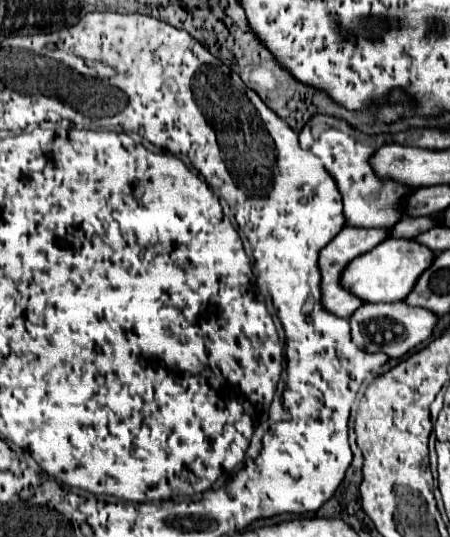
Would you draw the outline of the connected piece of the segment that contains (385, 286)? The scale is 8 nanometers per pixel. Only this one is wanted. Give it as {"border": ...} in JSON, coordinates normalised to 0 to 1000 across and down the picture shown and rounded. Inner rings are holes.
{"border":[[[869,441],[842,453],[842,460],[816,467],[816,475],[798,475],[780,490],[771,490],[758,512],[758,531],[767,534],[767,542],[780,542],[780,549],[807,557],[807,564],[878,564],[909,549],[931,512],[958,493],[962,479],[962,467],[913,445]]]}

